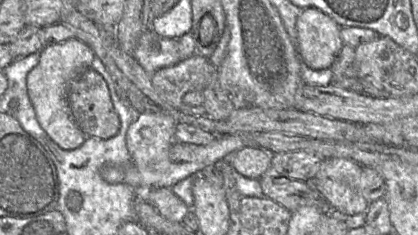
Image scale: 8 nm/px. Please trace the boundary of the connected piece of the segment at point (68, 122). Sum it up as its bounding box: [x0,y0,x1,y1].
[27,37,96,150]

